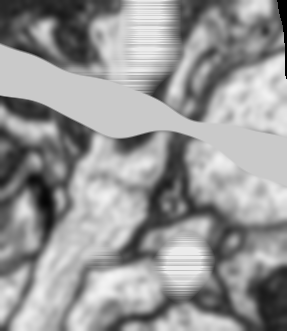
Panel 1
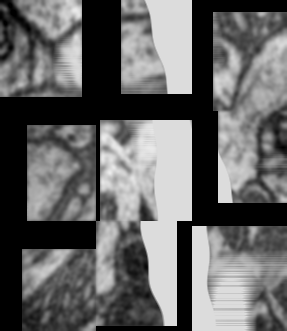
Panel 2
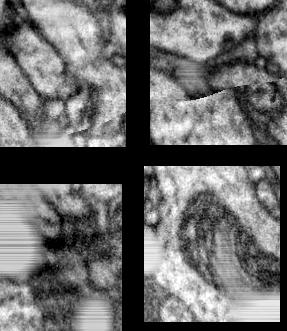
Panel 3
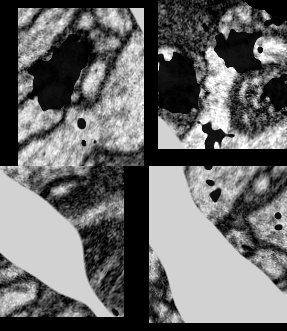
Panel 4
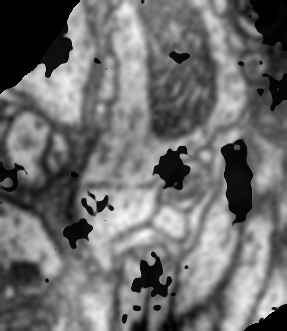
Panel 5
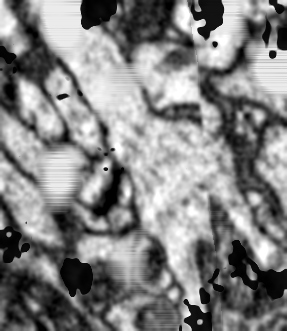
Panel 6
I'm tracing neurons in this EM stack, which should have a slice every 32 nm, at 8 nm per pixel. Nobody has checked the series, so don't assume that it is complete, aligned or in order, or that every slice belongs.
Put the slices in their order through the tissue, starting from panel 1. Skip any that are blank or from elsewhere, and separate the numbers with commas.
1, 6, 2, 4, 3, 5

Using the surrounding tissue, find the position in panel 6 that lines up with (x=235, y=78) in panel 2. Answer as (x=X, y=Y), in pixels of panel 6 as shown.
(x=148, y=81)

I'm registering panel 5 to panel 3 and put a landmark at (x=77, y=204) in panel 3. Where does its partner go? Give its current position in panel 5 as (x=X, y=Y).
(x=211, y=231)

